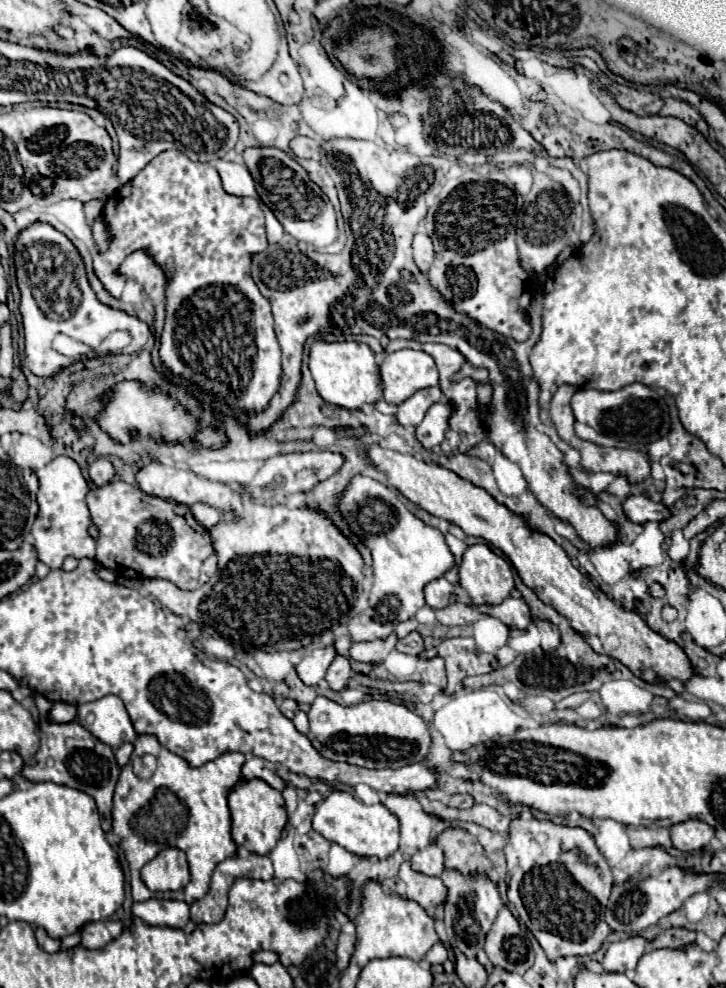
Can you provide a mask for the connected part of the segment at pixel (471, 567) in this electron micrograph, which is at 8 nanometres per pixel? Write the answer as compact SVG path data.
M476 543L460 559L460 587L476 607L496 605L514 589L514 573L504 557L496 555L486 543Z

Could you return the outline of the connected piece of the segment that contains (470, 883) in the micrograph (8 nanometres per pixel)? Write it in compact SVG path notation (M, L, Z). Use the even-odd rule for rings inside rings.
M444 869L440 879L444 881L444 885L448 889L448 895L444 901L444 923L446 923L448 941L452 947L462 951L464 955L476 957L478 953L482 953L484 937L486 937L488 929L492 927L492 921L496 919L498 909L502 907L498 887L482 873L462 875L456 869Z

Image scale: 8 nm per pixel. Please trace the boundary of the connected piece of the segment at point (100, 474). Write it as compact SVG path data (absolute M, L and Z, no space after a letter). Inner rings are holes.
M96 459L88 467L88 475L96 485L106 485L114 477L114 467L112 467L112 463L108 459Z

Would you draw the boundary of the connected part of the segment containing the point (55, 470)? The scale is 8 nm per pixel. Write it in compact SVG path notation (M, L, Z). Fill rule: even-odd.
M60 455L34 473L38 475L38 515L32 525L32 537L38 559L50 569L60 569L66 557L94 559L94 539L88 533L90 515L86 509L86 495L90 485L82 475L80 465L74 459Z

